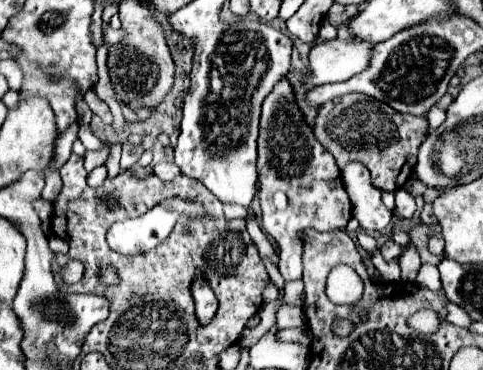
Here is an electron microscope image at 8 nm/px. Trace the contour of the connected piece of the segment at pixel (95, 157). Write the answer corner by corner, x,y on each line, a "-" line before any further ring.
103,141
103,147
101,147
101,149
97,149
97,151
87,151
87,153
85,153
85,169
87,169
87,171
93,171
95,167
103,165
103,163
107,161
109,151
111,151
113,145
115,145
115,143
111,143
111,141

